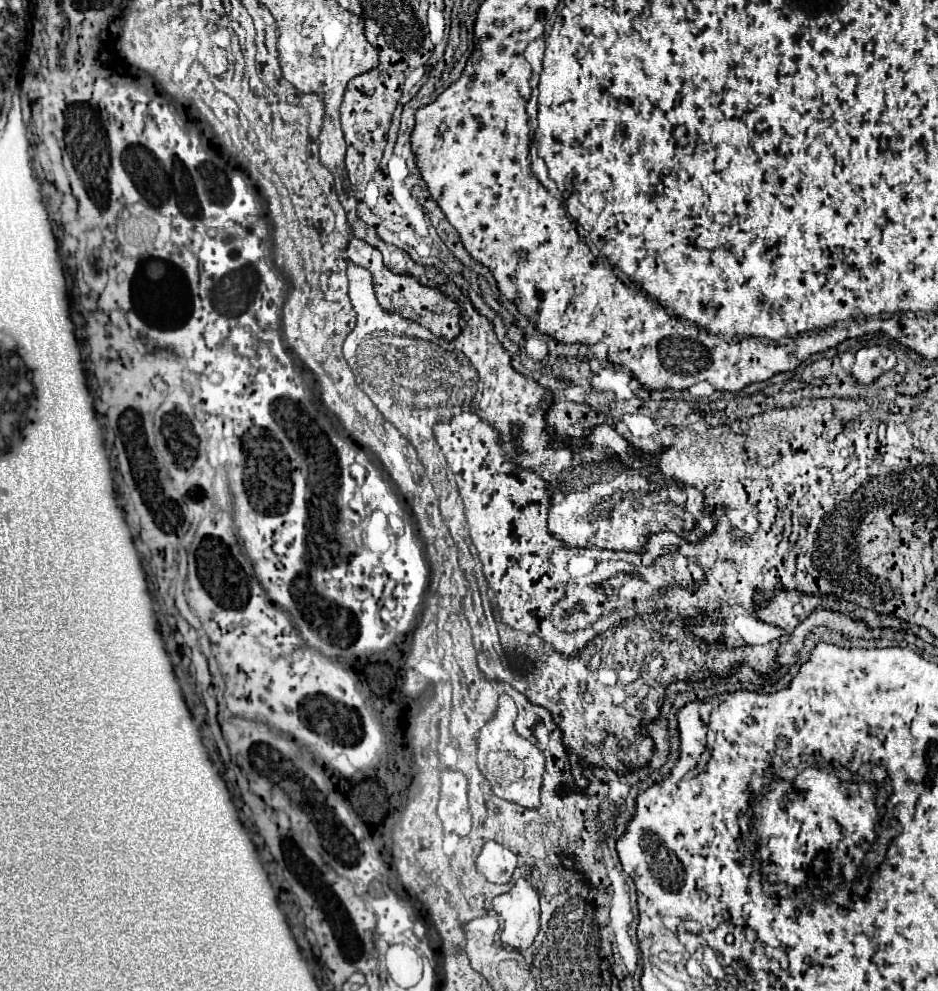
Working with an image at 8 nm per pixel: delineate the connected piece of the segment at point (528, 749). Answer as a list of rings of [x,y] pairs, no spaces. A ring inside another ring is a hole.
[[[478,733],[478,769],[488,779],[496,797],[528,809],[539,807],[545,756],[524,737],[498,737],[498,733]]]

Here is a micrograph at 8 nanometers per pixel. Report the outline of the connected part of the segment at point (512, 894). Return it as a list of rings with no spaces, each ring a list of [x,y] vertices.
[[[520,877],[508,893],[494,897],[494,911],[504,919],[502,943],[530,947],[540,927],[540,904],[532,885]]]

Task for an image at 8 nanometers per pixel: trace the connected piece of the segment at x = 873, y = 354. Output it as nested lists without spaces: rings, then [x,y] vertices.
[[[862,347],[856,353],[856,363],[852,367],[852,375],[860,381],[860,383],[872,383],[876,377],[880,377],[882,373],[890,371],[896,367],[896,355],[894,351],[890,351],[888,347]]]

